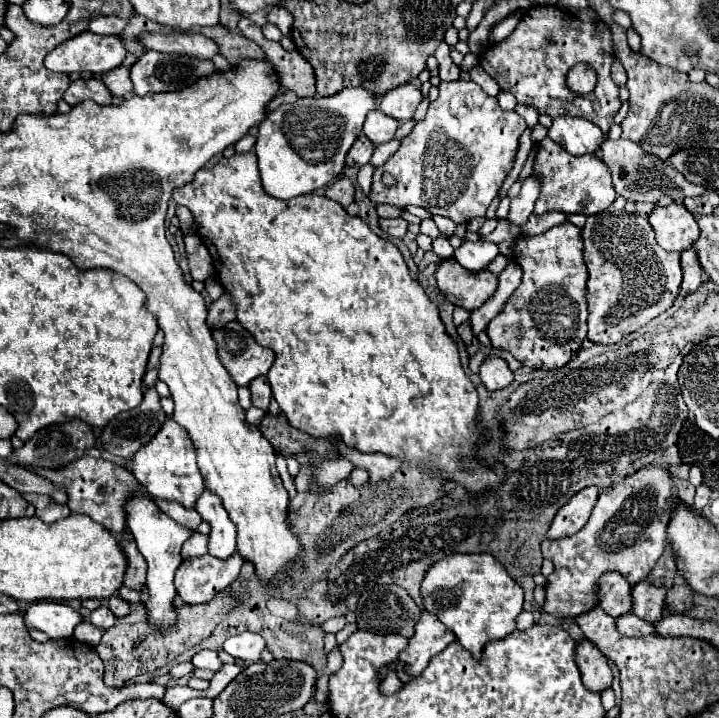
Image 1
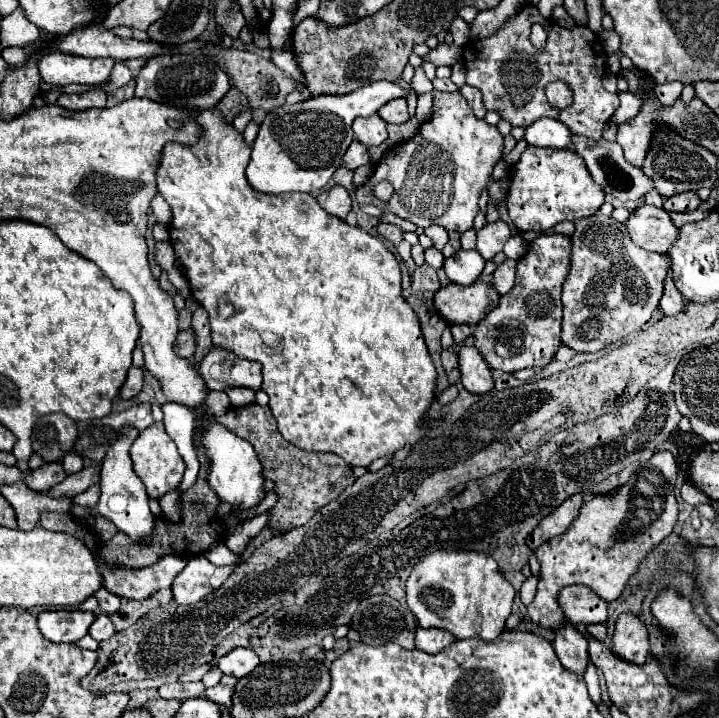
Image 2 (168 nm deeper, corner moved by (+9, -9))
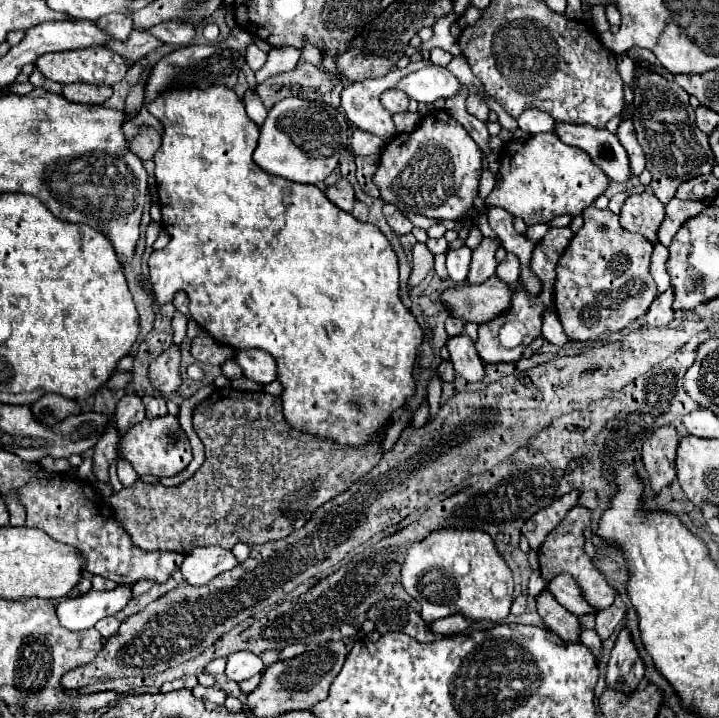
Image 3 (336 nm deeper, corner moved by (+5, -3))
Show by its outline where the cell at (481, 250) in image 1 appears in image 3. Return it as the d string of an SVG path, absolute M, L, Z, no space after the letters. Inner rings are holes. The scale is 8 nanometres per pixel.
M467 246L447 252L447 272L455 282L465 282L469 276L471 250Z

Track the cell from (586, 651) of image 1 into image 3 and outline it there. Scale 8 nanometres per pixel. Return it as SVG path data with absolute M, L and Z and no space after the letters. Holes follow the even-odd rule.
M549 592L537 596L537 610L545 626L555 632L563 642L581 642L581 624L575 614L569 614Z

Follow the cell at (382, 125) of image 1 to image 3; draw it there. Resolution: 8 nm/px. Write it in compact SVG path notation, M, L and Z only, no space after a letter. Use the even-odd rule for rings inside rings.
M422 59L421 62L411 62L408 67L404 69L395 68L391 70L385 78L377 78L377 80L361 80L361 82L355 82L355 84L349 84L343 88L341 92L341 108L343 112L347 114L347 118L359 128L359 130L365 130L369 134L375 134L383 140L384 142L389 142L391 138L394 138L397 135L395 124L392 119L392 114L389 110L383 108L379 96L385 92L385 88L393 88L397 84L399 78L411 74L421 68L433 65L430 59Z

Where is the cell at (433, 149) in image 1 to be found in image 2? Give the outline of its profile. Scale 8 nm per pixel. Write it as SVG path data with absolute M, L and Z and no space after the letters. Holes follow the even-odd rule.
M433 90L433 116L423 122L417 134L387 150L373 176L357 188L359 204L375 204L383 212L391 212L421 228L439 224L449 232L465 232L477 216L477 198L491 178L495 162L501 158L503 138L495 126L477 120L459 92ZM389 180L393 194L387 202L373 196L375 184Z

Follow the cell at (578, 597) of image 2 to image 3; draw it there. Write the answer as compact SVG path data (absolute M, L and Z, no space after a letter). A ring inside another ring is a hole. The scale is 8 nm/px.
M559 574L557 578L553 578L553 582L549 584L549 592L571 614L595 614L595 608L585 600L583 590L579 590L579 584L569 574Z

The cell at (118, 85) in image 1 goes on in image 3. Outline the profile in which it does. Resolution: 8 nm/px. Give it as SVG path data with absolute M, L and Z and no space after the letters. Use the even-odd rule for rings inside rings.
M133 30L133 34L129 36L129 40L125 42L111 42L105 44L109 48L113 48L119 56L123 56L129 62L139 62L143 56L147 56L151 50L155 50L157 46L161 46L161 42L157 42L157 38L145 34L145 32L137 32Z

